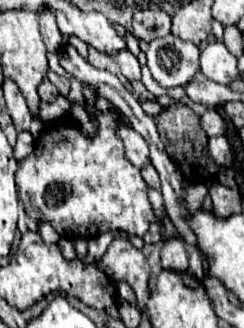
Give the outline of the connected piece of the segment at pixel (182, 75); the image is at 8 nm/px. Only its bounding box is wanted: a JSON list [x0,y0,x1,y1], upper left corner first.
[147,34,199,88]

